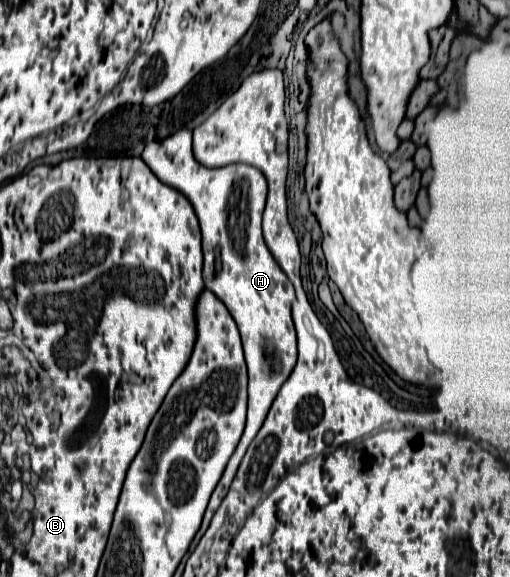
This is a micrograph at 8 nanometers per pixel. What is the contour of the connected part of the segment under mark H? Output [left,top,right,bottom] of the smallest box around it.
[142,128,296,546]

